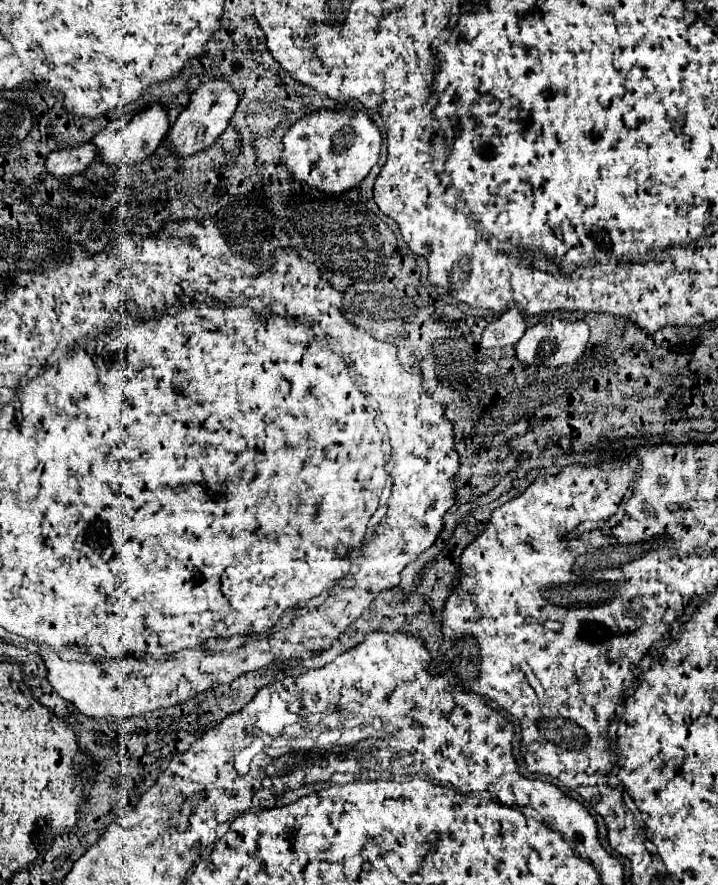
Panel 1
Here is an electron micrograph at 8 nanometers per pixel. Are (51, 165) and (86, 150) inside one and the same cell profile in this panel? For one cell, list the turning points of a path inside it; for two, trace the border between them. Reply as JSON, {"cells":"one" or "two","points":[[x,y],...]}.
{"cells":"one","points":[[83,151]]}

